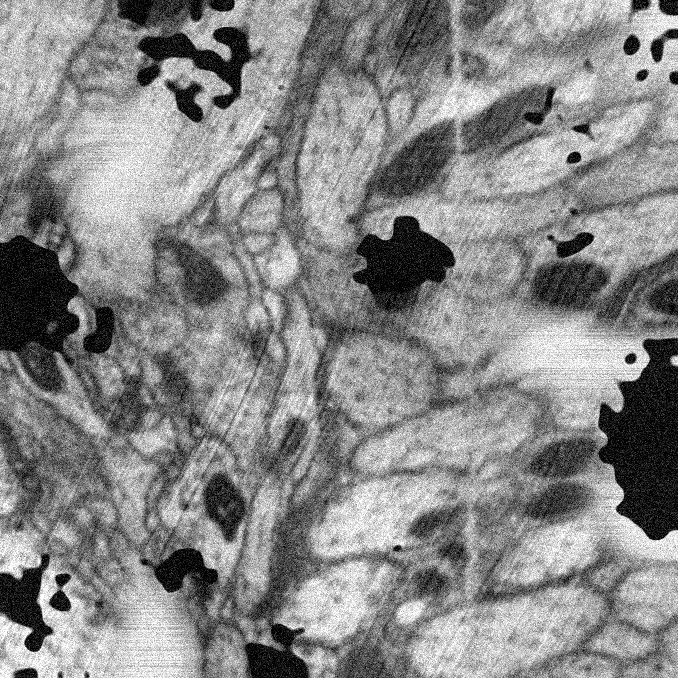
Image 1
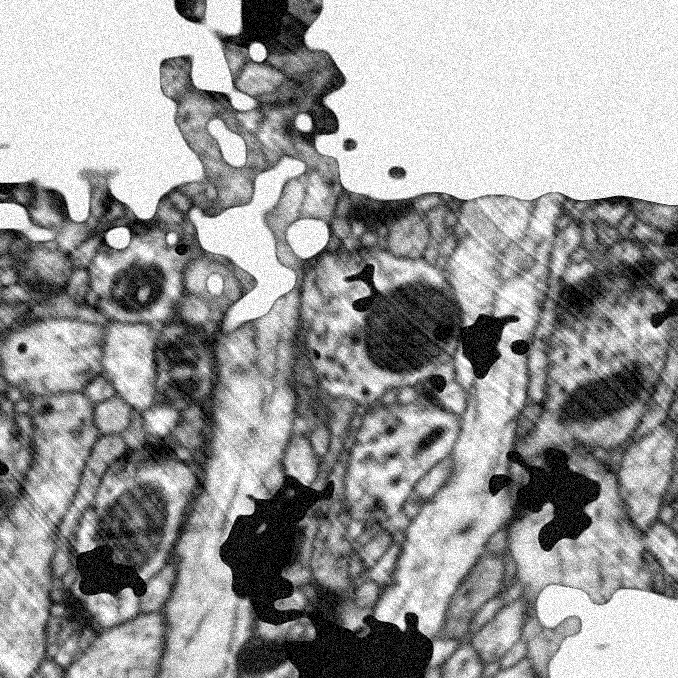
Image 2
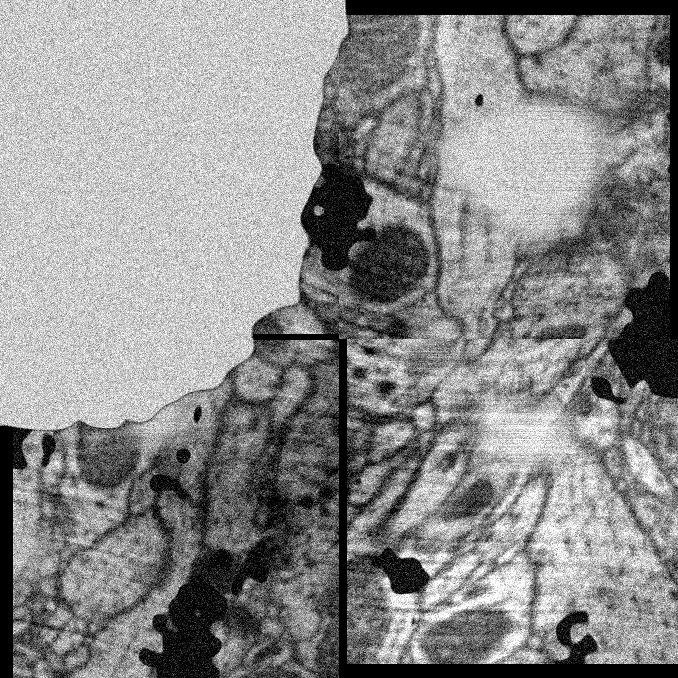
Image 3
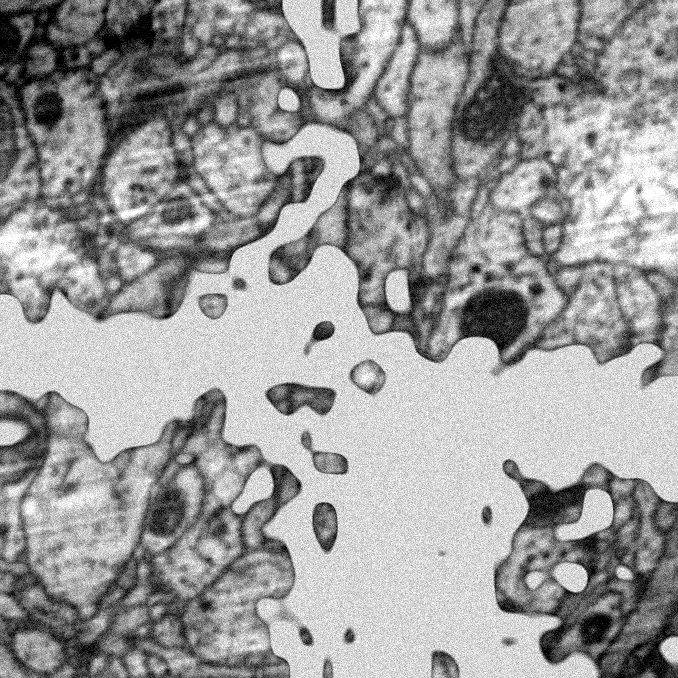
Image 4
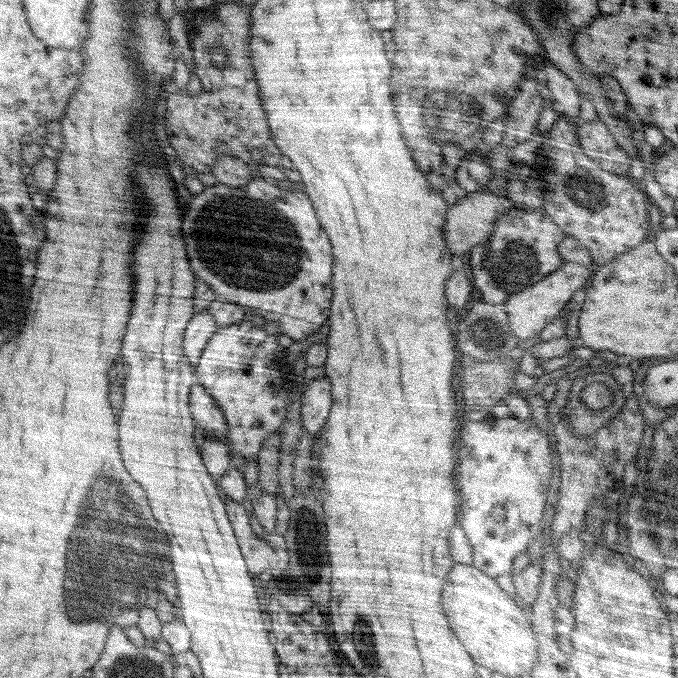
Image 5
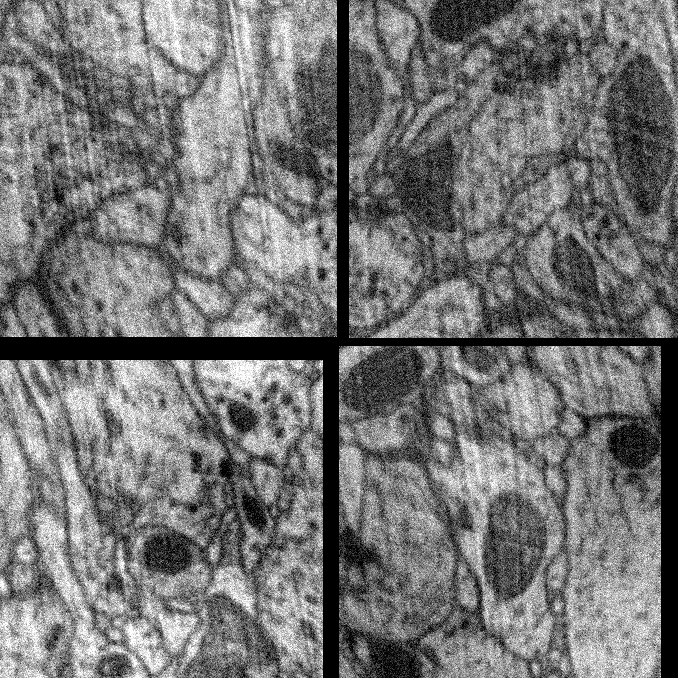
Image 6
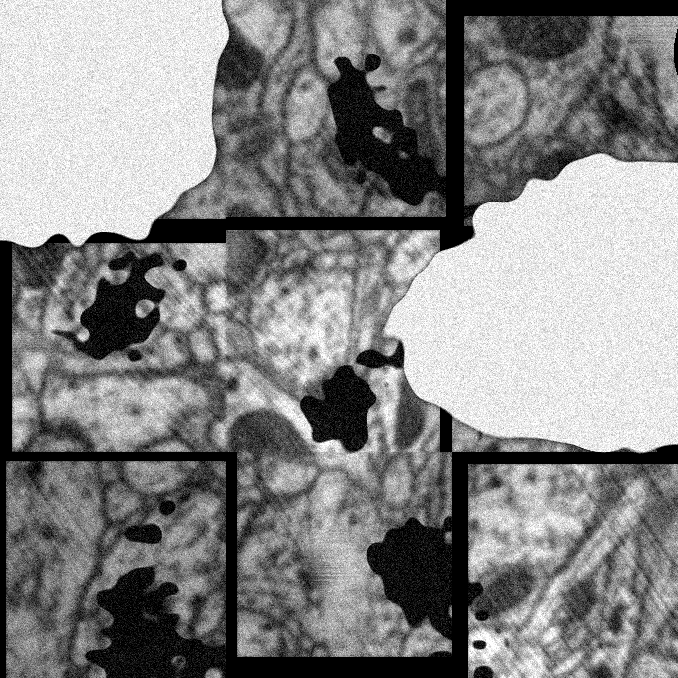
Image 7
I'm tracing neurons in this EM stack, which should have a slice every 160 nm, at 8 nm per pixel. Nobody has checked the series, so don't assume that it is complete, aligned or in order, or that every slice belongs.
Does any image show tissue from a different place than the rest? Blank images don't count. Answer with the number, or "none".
1

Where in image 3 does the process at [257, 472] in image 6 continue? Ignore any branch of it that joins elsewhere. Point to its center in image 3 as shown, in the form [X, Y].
[395, 433]

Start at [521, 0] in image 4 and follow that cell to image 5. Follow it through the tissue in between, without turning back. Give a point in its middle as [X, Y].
[54, 3]

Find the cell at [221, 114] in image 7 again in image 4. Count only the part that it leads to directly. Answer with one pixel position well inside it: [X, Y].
[293, 60]

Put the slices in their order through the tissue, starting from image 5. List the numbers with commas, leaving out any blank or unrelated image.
5, 2, 3, 6, 7, 4

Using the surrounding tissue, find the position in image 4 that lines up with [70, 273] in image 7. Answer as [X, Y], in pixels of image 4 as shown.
[147, 158]

